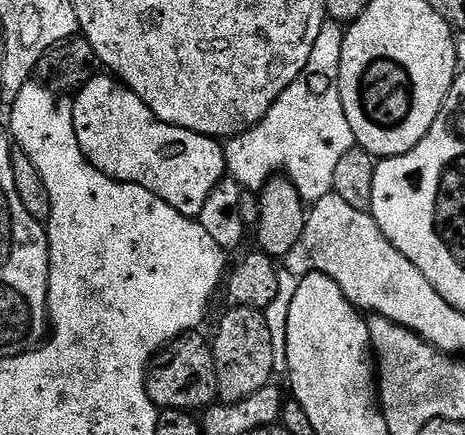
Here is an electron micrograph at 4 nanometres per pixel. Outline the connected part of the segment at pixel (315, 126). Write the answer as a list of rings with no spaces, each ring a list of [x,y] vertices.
[[[325,21],[302,75],[282,91],[261,121],[252,129],[237,133],[224,145],[227,172],[245,190],[259,191],[271,177],[283,174],[298,187],[298,195],[306,203],[315,203],[332,192],[338,162],[356,145],[338,91],[344,30],[339,21]]]

